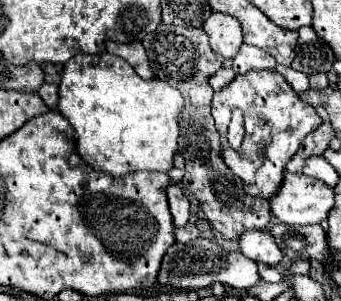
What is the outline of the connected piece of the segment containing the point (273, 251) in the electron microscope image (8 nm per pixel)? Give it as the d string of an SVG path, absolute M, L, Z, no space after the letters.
M245 231L239 239L239 247L243 255L249 255L249 259L257 263L277 265L283 259L283 253L269 231Z

